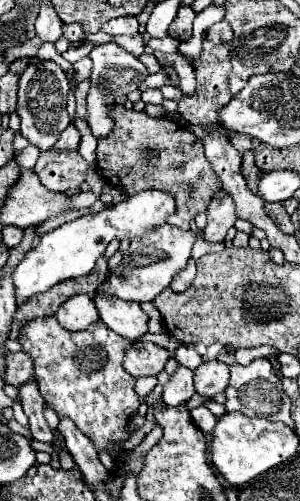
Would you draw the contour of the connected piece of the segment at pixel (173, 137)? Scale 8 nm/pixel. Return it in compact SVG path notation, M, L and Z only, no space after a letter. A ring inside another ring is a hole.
M110 106L110 116L114 118L114 128L108 136L98 138L96 148L96 168L102 174L102 178L110 186L122 188L128 196L148 188L160 188L170 192L180 206L180 214L170 216L168 224L178 226L182 230L190 230L190 220L200 210L208 208L216 192L216 182L218 190L222 188L210 162L204 156L202 142L188 128L180 126L168 116L152 118L144 112L126 110L120 106ZM144 148L154 148L156 154L148 156L144 154Z

